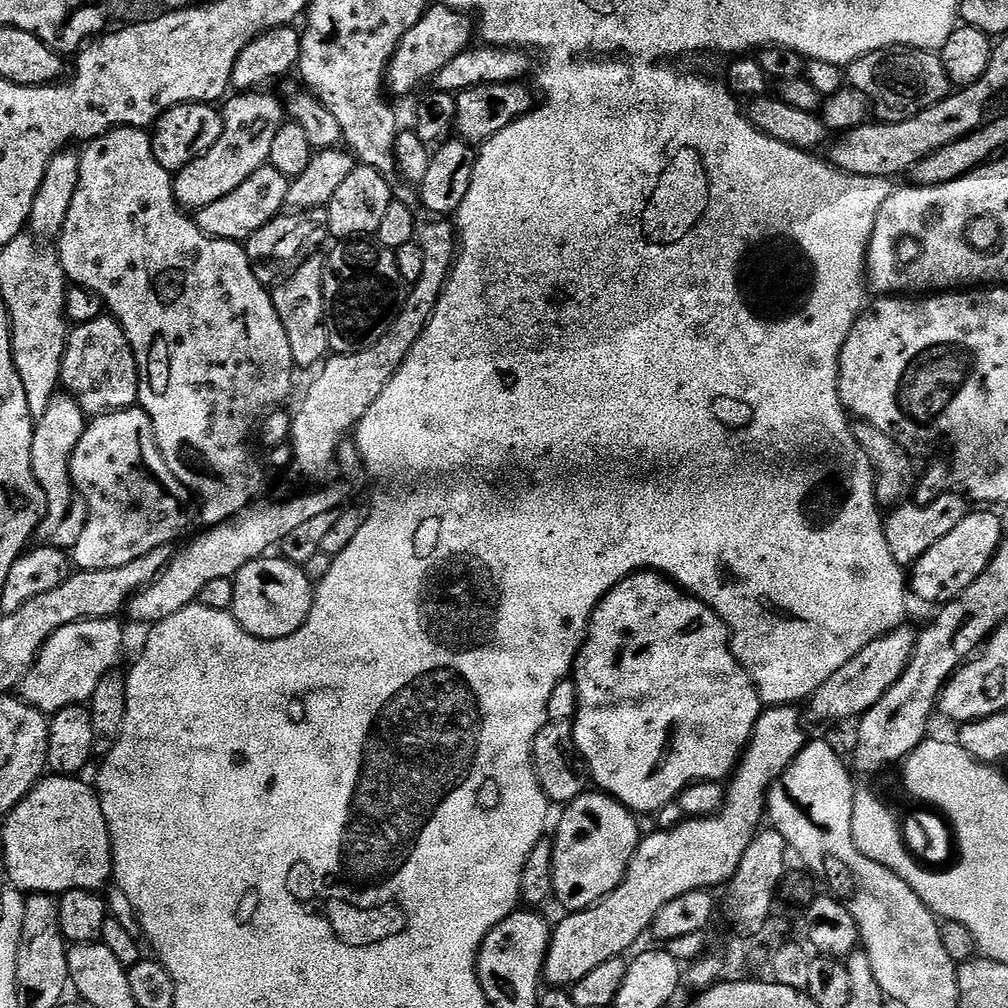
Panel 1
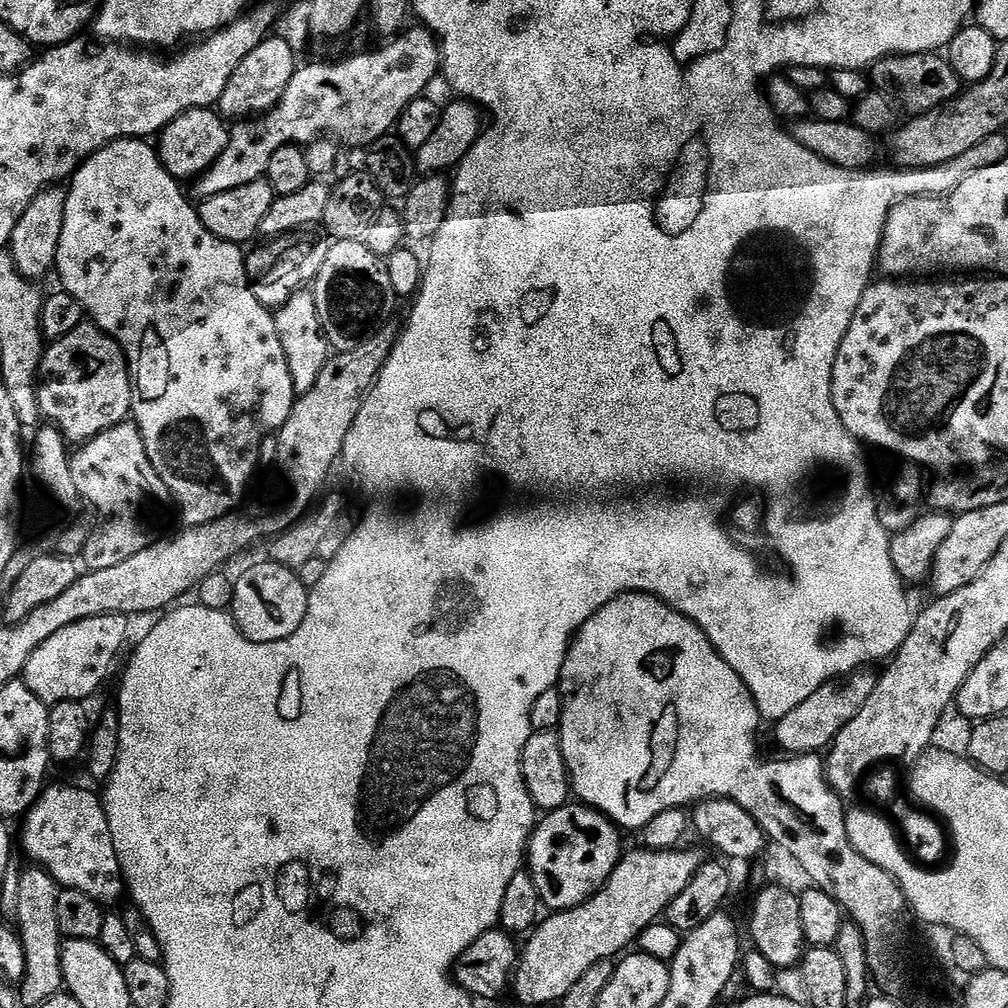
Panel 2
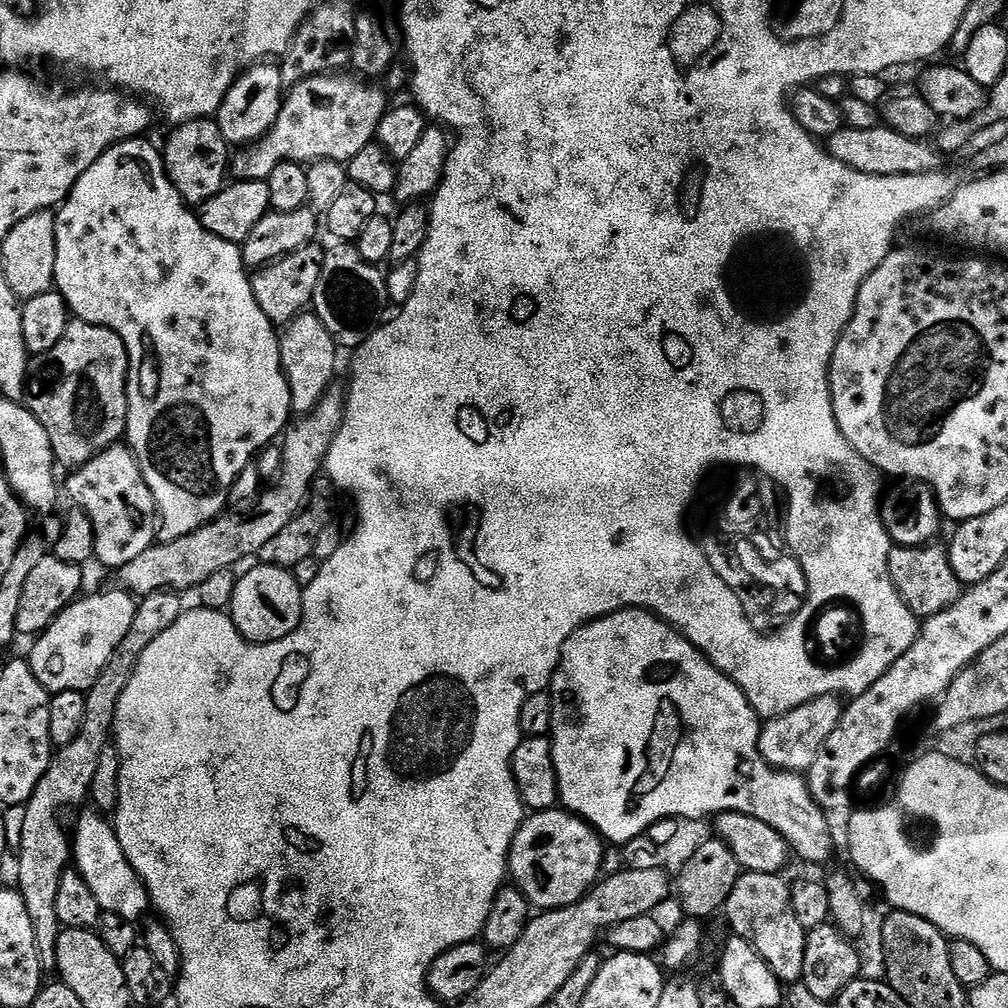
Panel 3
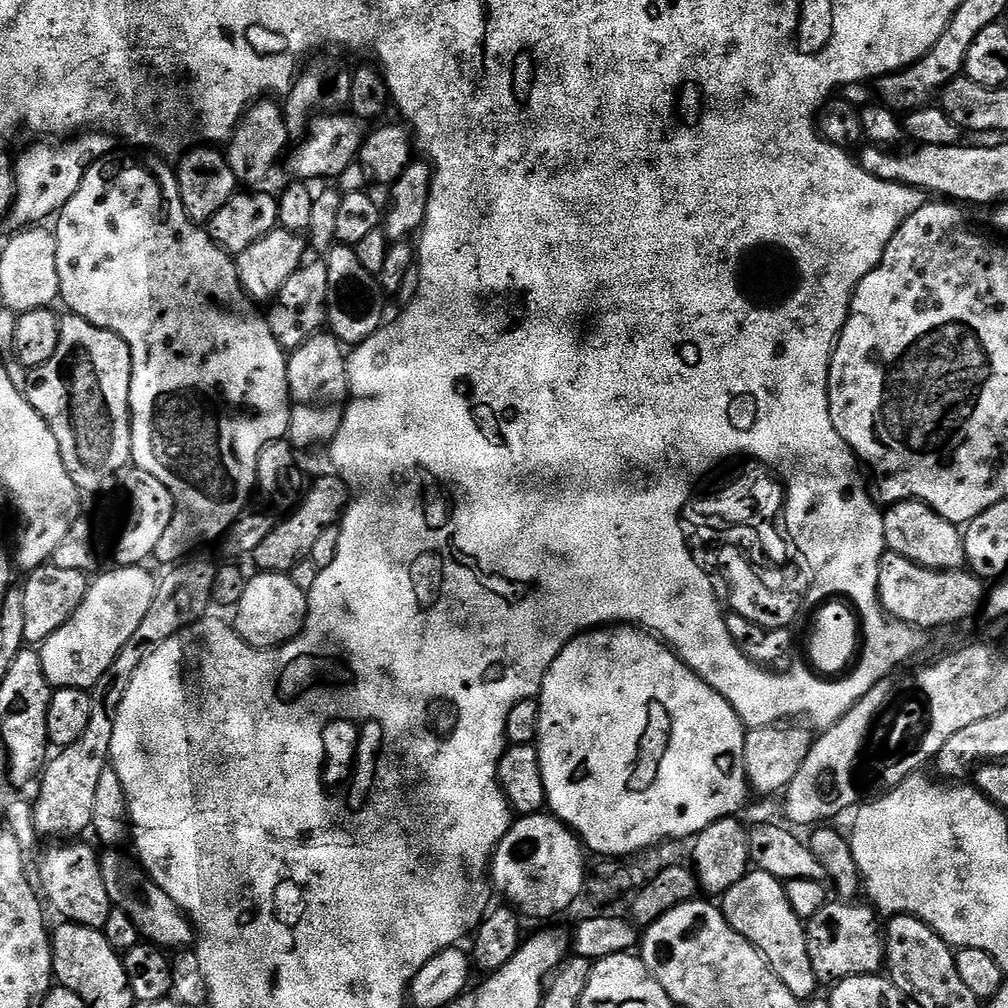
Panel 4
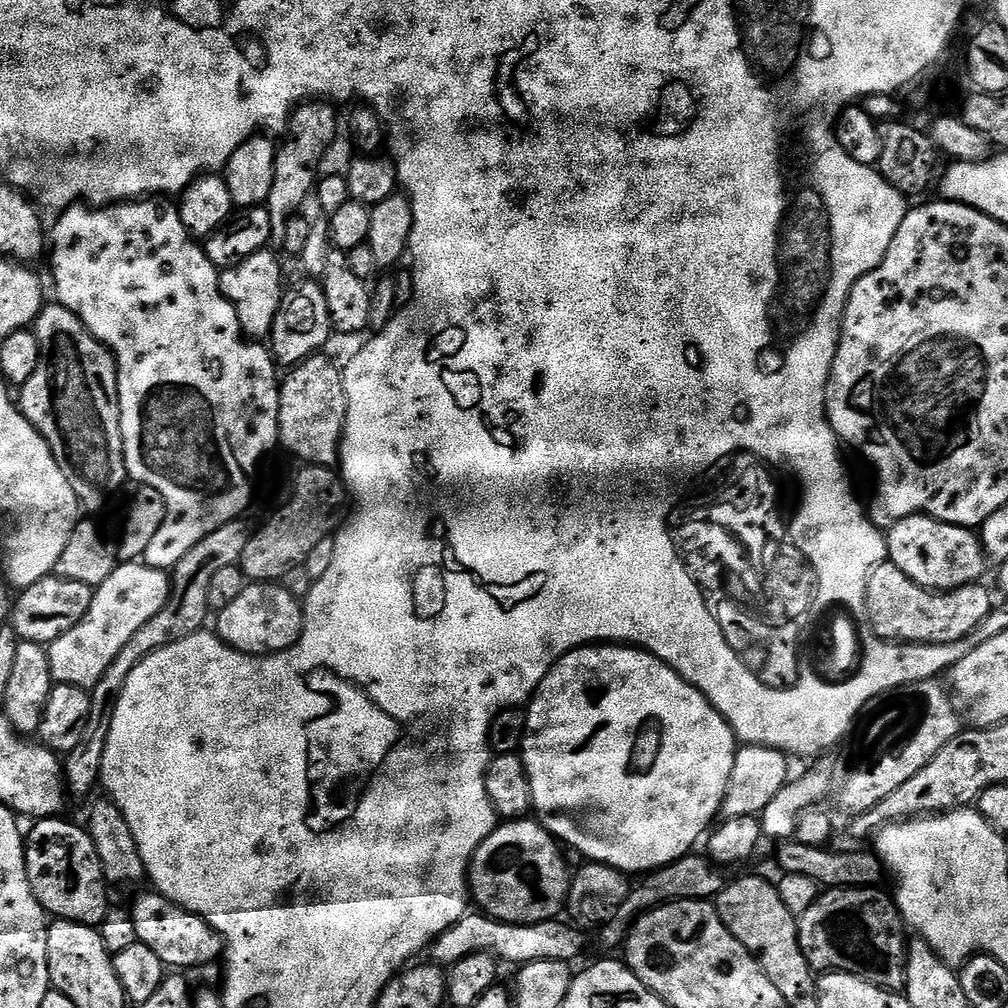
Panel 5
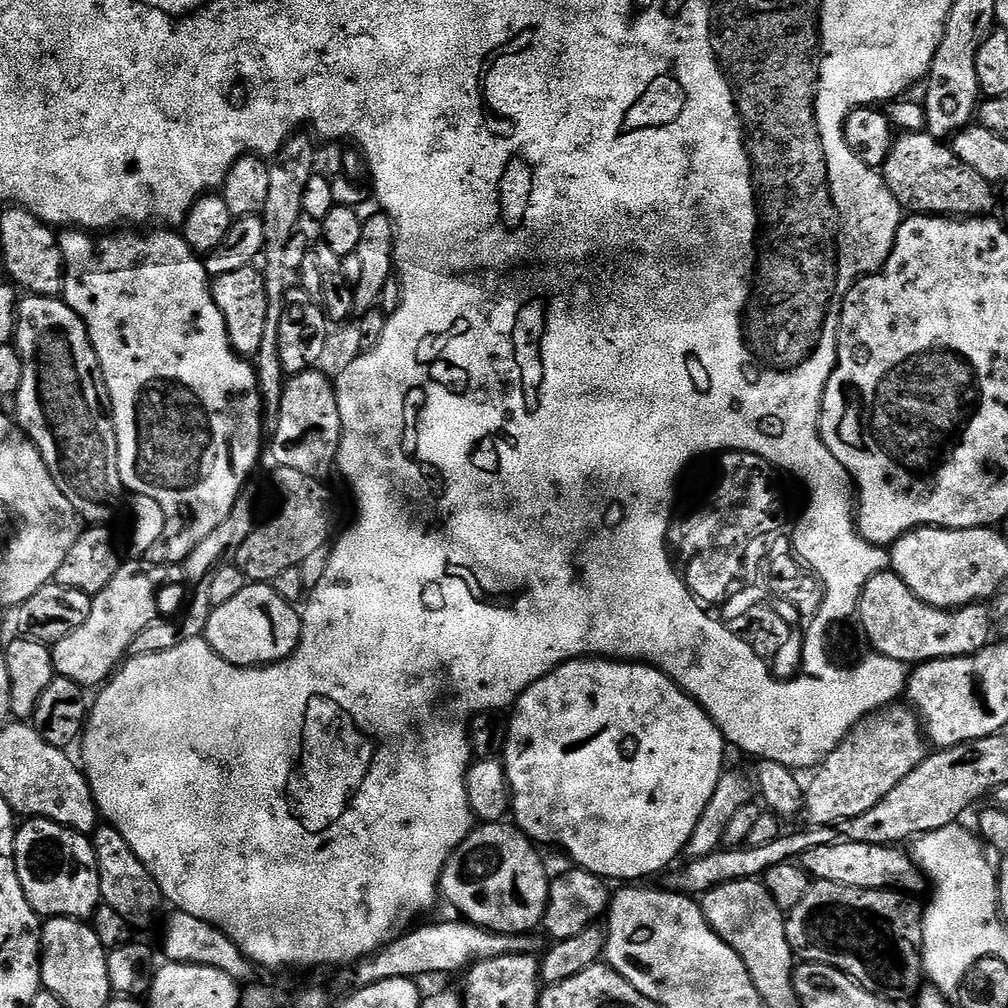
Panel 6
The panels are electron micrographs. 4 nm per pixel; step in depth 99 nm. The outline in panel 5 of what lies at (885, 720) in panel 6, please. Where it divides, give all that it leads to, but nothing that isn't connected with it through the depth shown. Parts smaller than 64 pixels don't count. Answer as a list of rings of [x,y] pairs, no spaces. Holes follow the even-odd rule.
[[[924,680],[924,700],[928,700],[928,720],[924,720],[924,728],[920,728],[920,736],[912,740],[912,748],[904,748],[904,756],[892,756],[892,760],[884,760],[880,768],[872,768],[872,772],[851,772],[847,773],[844,785],[839,785],[840,804],[852,816],[861,816],[866,810],[878,806],[882,798],[887,798],[898,790],[898,786],[903,786],[909,778],[914,778],[946,742],[950,742],[962,730],[960,716],[956,713],[956,708],[952,705],[953,697],[949,689],[943,683],[936,680]]]

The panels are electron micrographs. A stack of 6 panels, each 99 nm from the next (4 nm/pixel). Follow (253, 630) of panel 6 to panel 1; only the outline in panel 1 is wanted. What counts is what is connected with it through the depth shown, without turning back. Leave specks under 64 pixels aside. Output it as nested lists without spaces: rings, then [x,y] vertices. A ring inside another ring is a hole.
[[[283,558],[252,560],[238,570],[232,580],[234,602],[230,609],[236,621],[259,640],[277,640],[294,634],[306,622],[312,609],[313,581],[308,579],[303,567]]]

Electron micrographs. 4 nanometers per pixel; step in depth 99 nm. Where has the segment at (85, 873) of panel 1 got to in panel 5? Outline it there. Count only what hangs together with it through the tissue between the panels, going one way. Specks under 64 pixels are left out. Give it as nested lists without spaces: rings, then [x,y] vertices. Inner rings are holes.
[[[155,890],[142,893],[130,904],[130,911],[137,941],[150,946],[150,950],[154,950],[154,954],[158,954],[158,958],[162,958],[169,969],[204,968],[223,957],[223,938],[202,917],[184,911]]]

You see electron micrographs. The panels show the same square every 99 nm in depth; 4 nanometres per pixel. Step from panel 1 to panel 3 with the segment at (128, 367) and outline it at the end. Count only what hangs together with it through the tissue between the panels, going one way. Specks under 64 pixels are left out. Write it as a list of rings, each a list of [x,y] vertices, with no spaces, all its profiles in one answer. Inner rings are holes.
[[[73,319],[66,326],[66,334],[62,334],[58,346],[47,356],[33,359],[30,368],[26,406],[34,418],[42,422],[57,465],[64,467],[65,464],[68,470],[81,468],[112,445],[121,443],[128,426],[128,351],[114,330]]]

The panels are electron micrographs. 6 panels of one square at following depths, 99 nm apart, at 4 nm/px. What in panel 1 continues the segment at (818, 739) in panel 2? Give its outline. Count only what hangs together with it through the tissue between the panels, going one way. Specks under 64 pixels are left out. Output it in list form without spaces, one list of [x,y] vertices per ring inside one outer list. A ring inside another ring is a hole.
[[[901,626],[879,636],[870,646],[864,650],[858,650],[842,670],[838,670],[818,690],[813,692],[807,701],[808,712],[816,720],[830,720],[829,722],[839,722],[841,720],[855,721],[857,718],[869,712],[875,704],[902,678],[906,666],[912,657],[912,651],[916,645],[917,629]]]

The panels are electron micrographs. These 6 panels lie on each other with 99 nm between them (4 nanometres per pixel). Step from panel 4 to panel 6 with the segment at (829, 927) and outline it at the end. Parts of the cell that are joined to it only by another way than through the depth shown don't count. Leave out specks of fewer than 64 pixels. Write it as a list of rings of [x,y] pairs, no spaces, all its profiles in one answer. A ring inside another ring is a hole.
[[[812,880],[802,902],[798,902],[798,906],[794,906],[792,911],[787,913],[784,922],[786,938],[793,953],[801,961],[829,964],[851,976],[857,984],[873,990],[883,990],[897,997],[908,995],[912,998],[920,990],[922,977],[925,975],[924,913],[921,905],[916,905],[912,900],[915,899],[911,895],[891,888],[862,890],[858,886],[838,886],[838,882]]]

